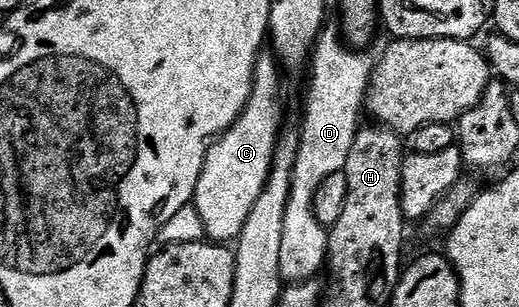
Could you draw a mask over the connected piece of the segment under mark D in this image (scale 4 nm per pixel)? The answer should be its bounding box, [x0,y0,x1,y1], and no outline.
[280,23,376,283]

